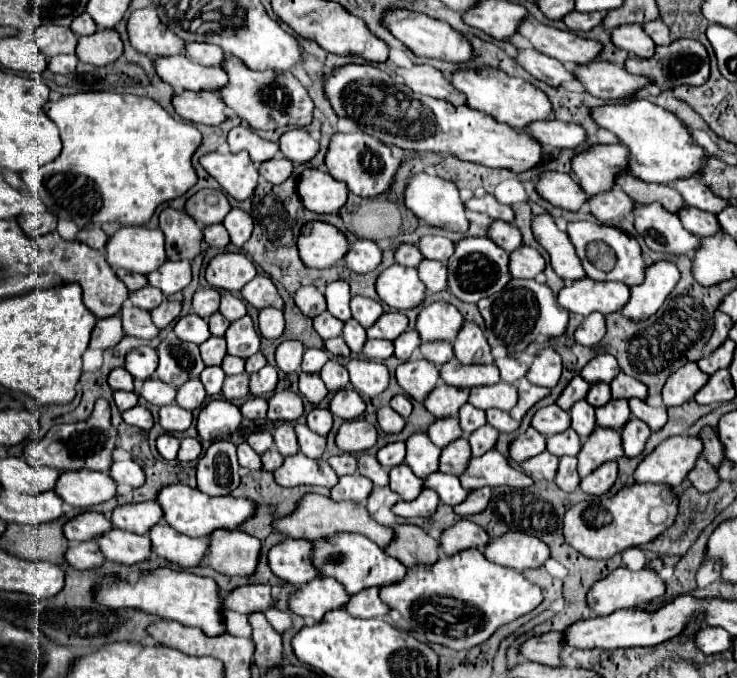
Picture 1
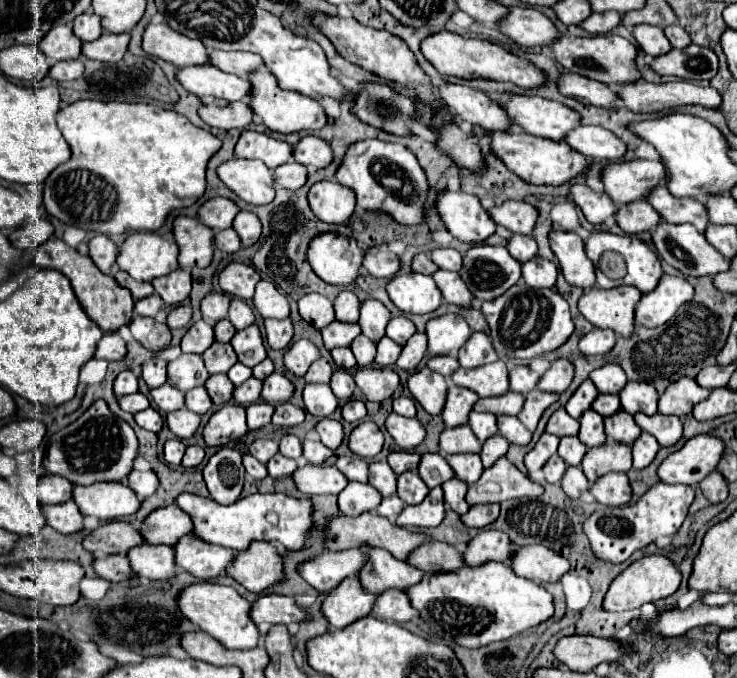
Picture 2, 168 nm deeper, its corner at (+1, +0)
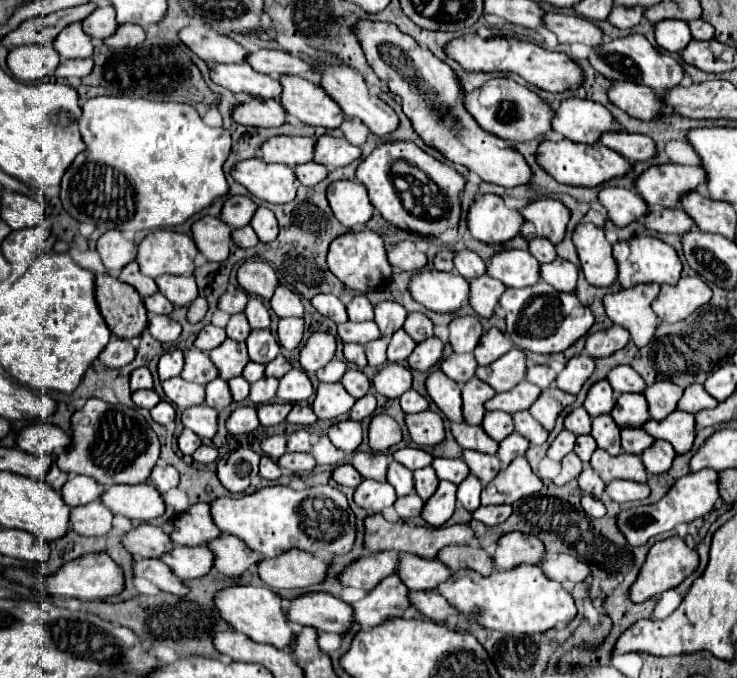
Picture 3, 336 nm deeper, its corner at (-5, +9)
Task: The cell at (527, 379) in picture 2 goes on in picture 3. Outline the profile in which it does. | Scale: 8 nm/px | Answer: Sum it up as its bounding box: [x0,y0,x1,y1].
[526,365,556,389]

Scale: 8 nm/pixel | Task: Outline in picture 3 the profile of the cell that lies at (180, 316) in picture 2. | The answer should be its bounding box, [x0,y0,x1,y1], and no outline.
[186,297,208,323]

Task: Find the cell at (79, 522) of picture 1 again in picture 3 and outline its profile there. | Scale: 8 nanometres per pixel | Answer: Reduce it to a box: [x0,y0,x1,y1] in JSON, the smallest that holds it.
[120,523,174,559]

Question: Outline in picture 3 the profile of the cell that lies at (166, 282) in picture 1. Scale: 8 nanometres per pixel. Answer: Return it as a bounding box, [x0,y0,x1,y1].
[156,275,198,307]

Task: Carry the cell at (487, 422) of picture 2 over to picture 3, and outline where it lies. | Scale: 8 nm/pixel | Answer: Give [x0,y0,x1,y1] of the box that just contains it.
[482,411,514,441]

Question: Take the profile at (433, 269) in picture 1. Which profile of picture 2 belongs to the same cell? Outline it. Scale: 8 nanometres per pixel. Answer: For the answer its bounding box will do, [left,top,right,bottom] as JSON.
[434,270,472,310]

